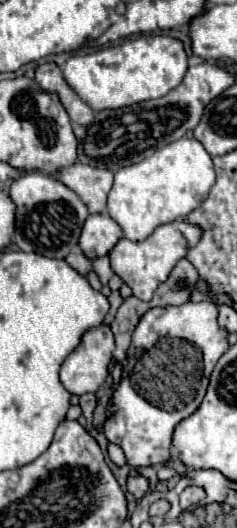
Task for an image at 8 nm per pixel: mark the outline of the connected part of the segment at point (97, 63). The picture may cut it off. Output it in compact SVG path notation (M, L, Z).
M141 35L127 39L115 47L69 57L63 67L63 77L91 109L101 111L159 99L181 83L185 71L187 53L179 39L173 39L169 35Z

